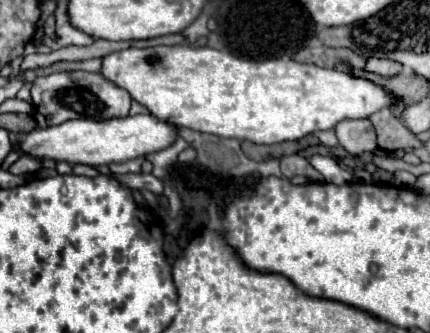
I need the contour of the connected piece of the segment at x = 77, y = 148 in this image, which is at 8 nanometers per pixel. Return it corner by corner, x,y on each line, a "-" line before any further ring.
134,114
110,120
66,120
60,126
36,128
26,134
20,148
36,158
64,160
68,164
120,164
132,158
148,156
172,146
178,138
178,126
156,118
154,114

